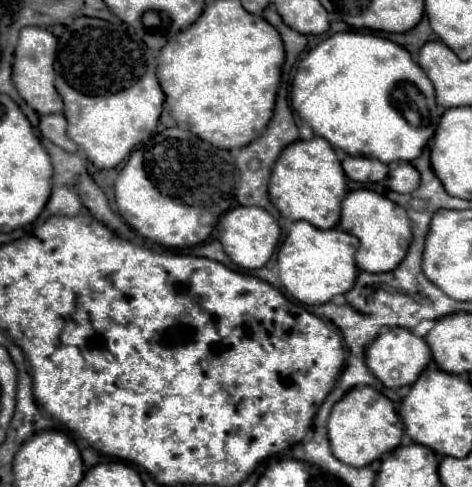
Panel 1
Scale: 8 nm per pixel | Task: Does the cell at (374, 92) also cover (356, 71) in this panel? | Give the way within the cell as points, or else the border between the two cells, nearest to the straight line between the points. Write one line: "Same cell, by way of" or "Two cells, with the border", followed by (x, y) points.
Same cell, by way of (365, 81)

